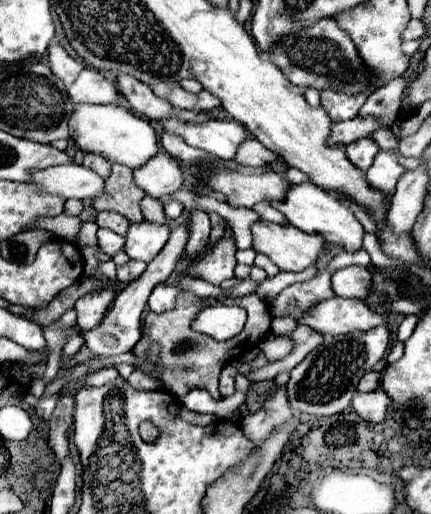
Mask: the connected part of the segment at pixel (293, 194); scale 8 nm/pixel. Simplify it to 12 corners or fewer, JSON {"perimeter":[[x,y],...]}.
{"perimeter":[[311,182],[273,202],[289,224],[355,252],[365,230],[337,196]]}

